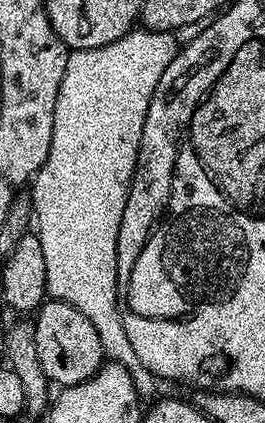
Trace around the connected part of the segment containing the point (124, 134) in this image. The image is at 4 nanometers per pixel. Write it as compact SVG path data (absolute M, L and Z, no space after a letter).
M132 30L127 35L117 38L117 42L109 42L100 48L80 48L72 51L67 57L65 78L61 78L61 86L57 94L57 106L53 114L53 142L49 146L49 158L29 184L31 201L35 207L33 220L37 228L39 224L37 235L41 242L41 250L45 254L47 296L52 300L60 300L69 306L73 306L73 310L81 310L81 314L85 314L85 318L89 318L89 322L93 322L93 330L97 330L97 338L101 338L101 346L104 353L114 363L126 366L135 383L135 389L139 391L140 397L143 398L156 395L154 392L155 384L157 385L157 377L143 365L141 358L137 358L133 345L129 343L129 334L125 334L125 322L121 322L121 310L119 309L119 299L117 298L117 238L121 230L121 218L125 214L125 202L129 198L131 180L135 176L135 167L137 166L139 147L141 146L141 130L145 126L145 114L149 110L149 102L151 101L153 90L157 90L157 82L161 82L161 74L165 74L169 62L173 62L175 57L177 51L175 38L170 32Z

